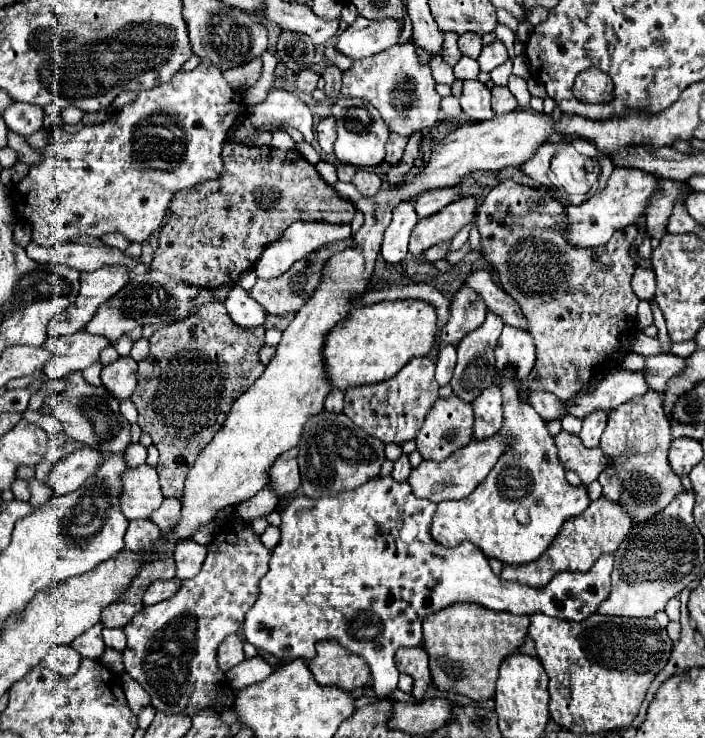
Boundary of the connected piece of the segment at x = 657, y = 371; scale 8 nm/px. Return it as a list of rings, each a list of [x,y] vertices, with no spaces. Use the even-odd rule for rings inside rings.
[[[654,355],[654,357],[646,357],[646,365],[644,365],[644,375],[648,377],[648,387],[652,391],[662,393],[668,379],[676,373],[680,373],[686,367],[686,359],[678,357],[678,355]]]

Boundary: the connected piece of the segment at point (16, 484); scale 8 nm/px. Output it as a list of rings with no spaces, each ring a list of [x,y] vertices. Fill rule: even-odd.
[[[15,479],[12,483],[11,491],[16,499],[22,501],[29,501],[30,499],[29,487],[25,479]]]

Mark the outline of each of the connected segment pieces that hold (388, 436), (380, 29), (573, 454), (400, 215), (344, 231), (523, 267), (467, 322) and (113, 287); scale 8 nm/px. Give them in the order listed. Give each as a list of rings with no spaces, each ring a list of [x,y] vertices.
[[[416,357],[406,367],[402,367],[402,371],[398,371],[392,379],[372,385],[348,387],[344,399],[344,413],[372,437],[378,437],[384,443],[402,445],[416,437],[428,411],[438,399],[434,369],[436,365],[430,357]]]
[[[358,17],[338,37],[336,49],[350,59],[372,57],[372,55],[396,45],[400,35],[402,35],[402,29],[400,29],[398,21],[394,21],[394,19],[368,21],[364,17]]]
[[[562,431],[560,435],[554,437],[554,441],[558,445],[558,455],[562,465],[576,471],[584,485],[590,485],[592,481],[596,481],[598,475],[612,465],[612,461],[608,461],[608,457],[600,453],[600,449],[584,447],[578,435],[570,435]]]
[[[400,203],[394,209],[392,223],[388,225],[382,241],[382,257],[386,263],[400,263],[408,255],[408,239],[418,223],[418,215],[412,203]]]
[[[296,221],[294,225],[290,225],[286,229],[286,233],[280,237],[280,241],[268,245],[268,249],[264,249],[262,257],[258,259],[254,271],[256,271],[256,277],[260,279],[274,279],[274,277],[280,277],[282,273],[286,273],[292,263],[296,263],[298,259],[306,257],[308,253],[312,251],[318,251],[320,247],[324,247],[326,243],[332,243],[332,241],[338,241],[338,239],[346,239],[352,235],[352,229],[350,225],[330,225],[330,223],[306,223],[306,221]]]
[[[504,181],[484,197],[478,209],[476,227],[482,237],[484,257],[494,265],[502,289],[520,303],[530,321],[530,335],[536,343],[536,365],[528,375],[530,391],[548,391],[558,399],[570,399],[596,375],[616,367],[630,351],[628,347],[636,335],[638,307],[638,297],[630,287],[630,279],[636,271],[630,247],[638,235],[638,227],[628,225],[616,231],[612,241],[604,247],[576,249],[562,239],[562,217],[564,207],[544,189],[530,189],[514,181]]]
[[[462,285],[450,301],[450,319],[442,327],[440,341],[444,345],[446,343],[458,345],[464,335],[468,335],[470,331],[480,327],[486,313],[488,313],[488,309],[486,309],[484,301],[480,301],[480,295],[472,289],[468,289],[466,285]]]
[[[122,265],[82,271],[80,293],[76,301],[48,323],[48,337],[62,337],[82,331],[86,323],[96,315],[96,309],[104,301],[114,297],[128,283],[128,279],[128,269],[124,269]]]

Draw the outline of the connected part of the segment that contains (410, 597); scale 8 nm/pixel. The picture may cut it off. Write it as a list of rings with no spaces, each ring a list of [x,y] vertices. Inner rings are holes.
[[[390,475],[386,477],[376,477],[364,485],[360,485],[360,489],[352,489],[352,493],[344,493],[344,497],[320,497],[320,501],[312,501],[312,497],[304,497],[304,495],[296,495],[280,513],[282,523],[280,523],[280,543],[272,549],[272,557],[270,557],[270,569],[268,573],[260,579],[260,597],[256,599],[256,603],[252,605],[252,609],[246,613],[246,621],[244,621],[244,633],[246,633],[246,641],[250,641],[254,647],[266,649],[272,655],[276,655],[278,659],[312,659],[314,657],[314,645],[320,639],[338,639],[346,649],[350,649],[352,653],[360,655],[366,659],[366,663],[370,665],[370,673],[374,677],[374,691],[378,697],[388,697],[396,685],[398,685],[398,669],[394,665],[394,653],[398,647],[420,647],[422,643],[422,619],[430,613],[436,613],[444,607],[450,607],[456,601],[466,601],[466,603],[478,603],[484,605],[492,611],[508,611],[514,615],[530,615],[530,613],[544,613],[548,617],[554,619],[562,619],[562,621],[584,621],[590,615],[594,615],[600,607],[600,603],[608,597],[610,593],[610,573],[612,573],[612,563],[614,557],[612,555],[602,555],[594,567],[590,571],[584,573],[574,573],[574,571],[562,571],[556,573],[552,577],[552,581],[546,587],[528,587],[528,585],[520,585],[514,581],[502,581],[500,577],[496,577],[488,565],[488,557],[472,543],[462,543],[454,549],[446,549],[444,545],[436,543],[430,535],[430,523],[432,517],[436,513],[436,505],[432,505],[432,501],[420,501],[412,495],[412,489],[408,489],[408,483],[398,483],[394,481]]]

